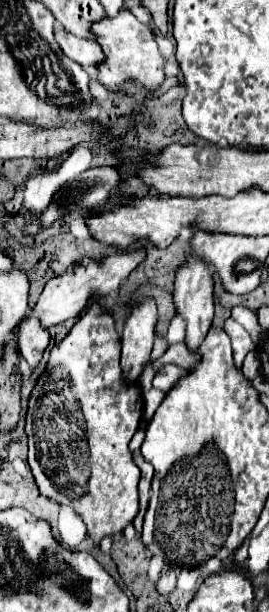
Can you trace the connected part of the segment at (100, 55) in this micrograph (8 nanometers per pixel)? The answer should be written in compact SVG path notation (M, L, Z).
M56 23L54 33L56 33L56 41L58 41L60 49L64 51L64 55L70 57L72 61L76 61L78 65L82 65L84 69L94 69L98 63L104 61L104 51L100 49L100 45L96 41L74 37L74 35L66 33L62 27L58 27L58 23Z

